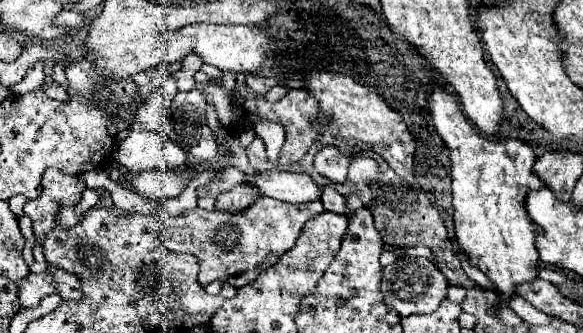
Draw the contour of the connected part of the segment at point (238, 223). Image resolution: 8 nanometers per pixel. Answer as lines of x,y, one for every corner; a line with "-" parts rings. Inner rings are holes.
260,196
248,210
240,214
228,214
218,210
208,212
202,208
186,210
182,216
174,216
174,222
170,226
164,226
160,230
160,240
172,252
188,252
196,256
200,264
198,278
200,284
206,286
214,280
226,280
228,276
252,270
252,266
260,266
260,262
270,252
282,256
294,246
304,224
322,212
324,206
320,200
290,204

